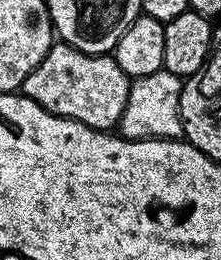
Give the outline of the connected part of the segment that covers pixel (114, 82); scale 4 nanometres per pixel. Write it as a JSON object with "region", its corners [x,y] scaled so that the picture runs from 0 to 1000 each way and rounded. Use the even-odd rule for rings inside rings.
{"region":[[[253,158],[208,215],[131,277],[104,312],[95,358],[226,438],[267,454],[326,454],[421,500],[516,504],[566,431],[597,304],[520,242],[516,219],[475,208],[389,208],[299,162]]]}

